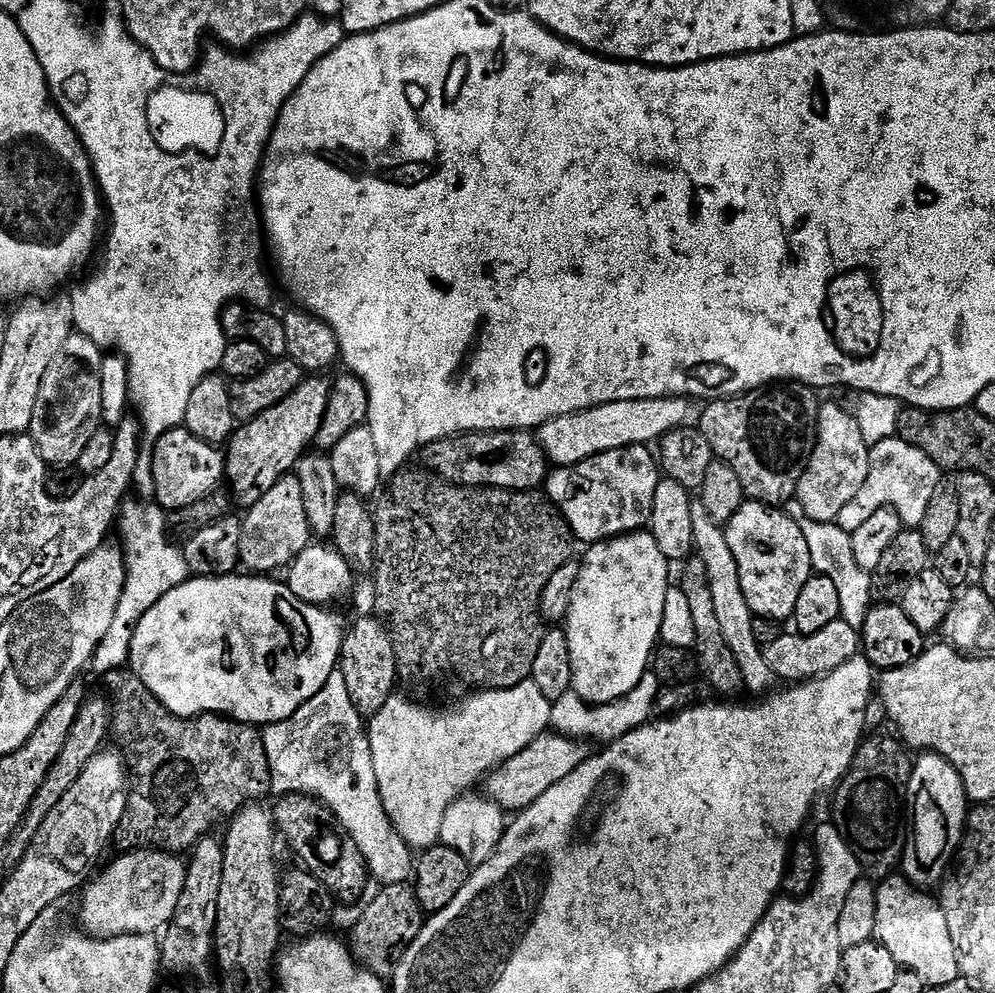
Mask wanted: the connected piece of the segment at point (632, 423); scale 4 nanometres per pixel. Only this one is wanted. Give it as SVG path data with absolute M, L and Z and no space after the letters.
M681 396L628 399L626 402L606 403L600 407L588 408L586 411L560 415L541 425L538 432L540 447L544 449L544 455L553 465L567 466L611 449L622 449L634 444L650 444L674 428L683 427L689 421L689 404L689 399Z

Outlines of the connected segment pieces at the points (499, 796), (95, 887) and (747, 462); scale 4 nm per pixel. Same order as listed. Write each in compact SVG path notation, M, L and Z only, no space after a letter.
M545 734L534 742L530 742L530 746L526 746L526 750L514 754L514 758L510 758L506 763L500 765L487 777L486 785L488 784L489 792L487 795L492 803L503 808L505 813L523 812L531 804L538 802L538 798L542 798L542 794L546 794L546 790L550 790L550 786L562 782L562 778L566 778L566 774L578 770L578 766L582 766L588 759L590 749L587 748L587 746L589 747L587 743L576 738L567 740L564 736L552 735Z
M133 849L120 855L83 889L85 892L80 900L79 927L87 935L97 938L147 937L150 932L158 932L166 927L175 914L185 886L187 863L181 861L179 855L161 852L159 849Z
M784 382L779 386L765 386L738 396L716 398L704 408L698 427L709 439L717 461L729 464L741 479L745 493L753 500L769 506L784 506L796 495L808 459L816 445L816 433L820 430L820 405L817 389L799 382Z

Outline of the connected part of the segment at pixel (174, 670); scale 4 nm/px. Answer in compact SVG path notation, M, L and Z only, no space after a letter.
M231 574L226 576L195 576L193 575L186 582L174 586L170 594L162 594L146 614L138 622L134 630L134 638L130 642L130 654L128 655L128 664L130 671L166 706L168 712L176 716L226 716L229 720L237 720L240 724L251 724L253 726L267 726L276 724L280 720L285 720L294 715L298 709L304 705L307 700L314 698L322 686L326 686L328 679L332 677L333 672L337 671L340 662L340 643L344 640L345 629L340 628L340 620L327 607L319 604L308 604L306 601L300 601L298 597L288 588L287 583L280 584L271 575L268 574Z

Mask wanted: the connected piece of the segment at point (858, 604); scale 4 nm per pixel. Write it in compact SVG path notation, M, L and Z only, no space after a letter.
M799 502L789 503L786 511L799 524L802 534L806 538L806 544L810 546L813 569L819 575L830 578L830 582L834 582L834 586L837 587L840 599L840 619L860 630L866 622L870 605L874 600L874 593L869 573L860 568L854 558L851 535L844 532L836 522L823 524L810 518L802 510Z

